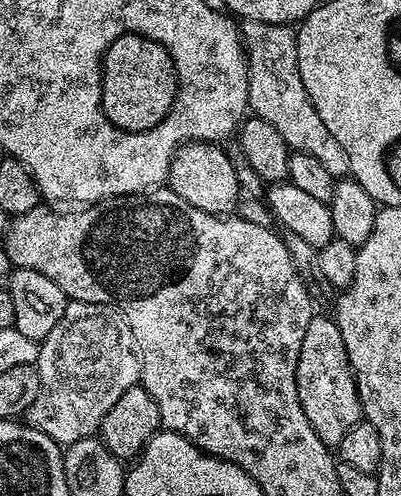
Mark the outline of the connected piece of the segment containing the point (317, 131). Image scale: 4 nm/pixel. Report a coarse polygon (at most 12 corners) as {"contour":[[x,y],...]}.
{"contour":[[243,20],[253,116],[335,179],[344,147],[324,127],[289,25]]}

